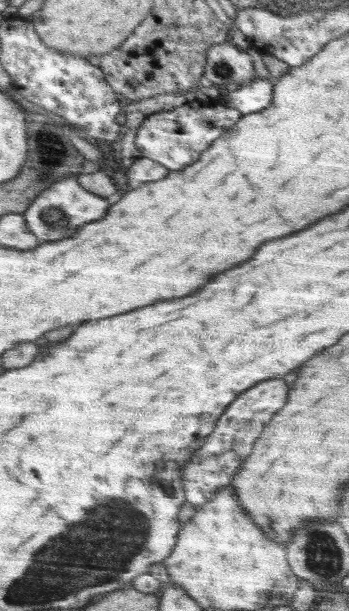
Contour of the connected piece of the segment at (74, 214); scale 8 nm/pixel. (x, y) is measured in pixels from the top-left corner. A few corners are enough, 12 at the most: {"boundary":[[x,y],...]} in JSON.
{"boundary":[[78,175],[46,187],[24,211],[41,243],[100,221],[110,203]]}

